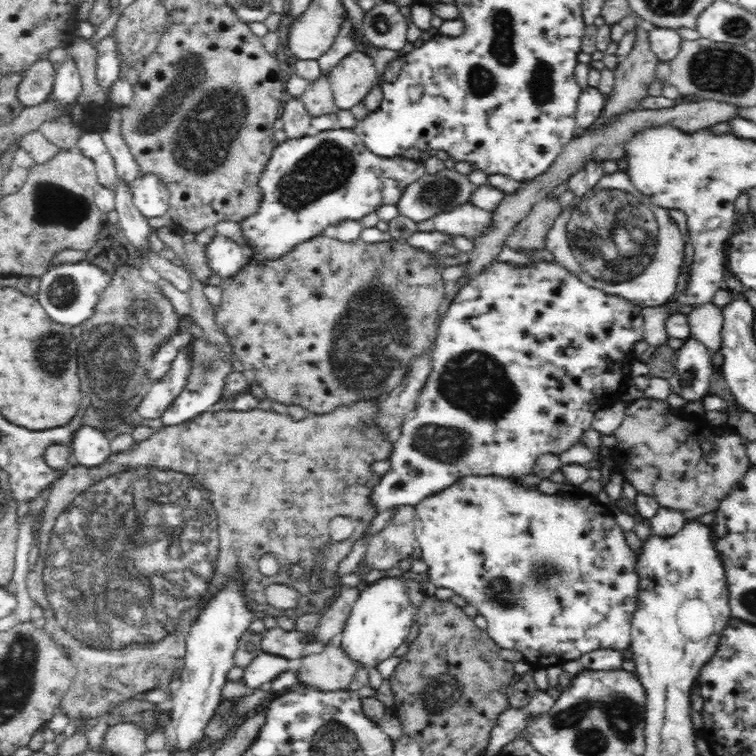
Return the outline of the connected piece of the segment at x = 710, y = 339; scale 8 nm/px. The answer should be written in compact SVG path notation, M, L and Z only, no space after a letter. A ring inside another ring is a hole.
M718 305L701 306L698 312L686 317L689 336L699 340L707 348L712 361L718 360L723 325L721 308Z

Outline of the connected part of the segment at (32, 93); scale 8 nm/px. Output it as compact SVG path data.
M46 59L36 61L22 74L16 96L18 102L25 107L43 104L51 91L56 66Z

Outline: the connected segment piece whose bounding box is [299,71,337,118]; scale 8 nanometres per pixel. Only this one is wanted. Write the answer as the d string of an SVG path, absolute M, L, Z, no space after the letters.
M322 71L322 74L316 80L309 82L299 99L312 118L336 109L337 106L329 81L329 72Z

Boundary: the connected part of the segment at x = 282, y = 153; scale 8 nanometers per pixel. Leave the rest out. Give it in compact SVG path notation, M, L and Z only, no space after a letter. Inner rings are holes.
M336 128L313 132L297 139L286 139L273 146L268 162L261 169L257 187L257 209L243 216L237 223L242 247L248 248L247 265L264 267L276 260L282 260L299 244L322 236L328 226L339 226L348 220L362 220L370 213L376 213L385 204L398 204L405 188L413 181L425 176L422 162L405 159L402 156L382 158L372 154L360 137L351 128Z

